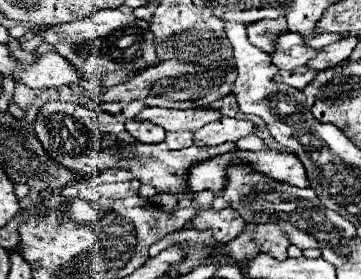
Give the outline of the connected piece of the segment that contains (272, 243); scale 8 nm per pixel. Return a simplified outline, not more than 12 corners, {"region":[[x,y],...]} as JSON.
{"region":[[247,223],[227,245],[235,259],[267,253],[287,259],[289,237],[279,225]]}

